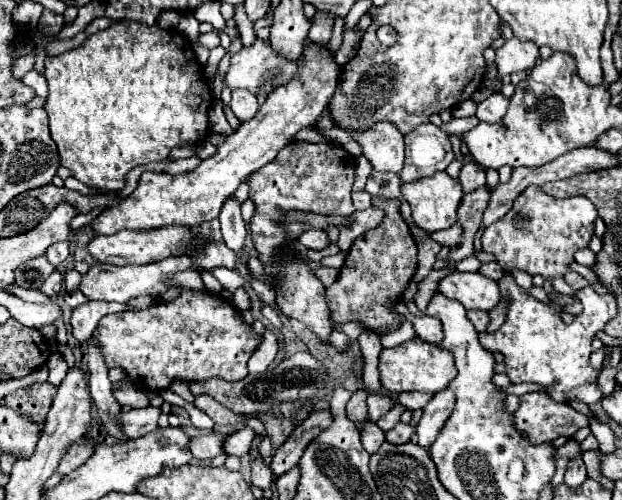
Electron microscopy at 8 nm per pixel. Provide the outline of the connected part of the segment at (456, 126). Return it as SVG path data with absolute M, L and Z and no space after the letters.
M470 116L470 118L452 118L448 124L442 124L440 128L446 132L446 134L458 134L462 136L466 130L470 130L472 126L476 126L480 120L476 116Z

